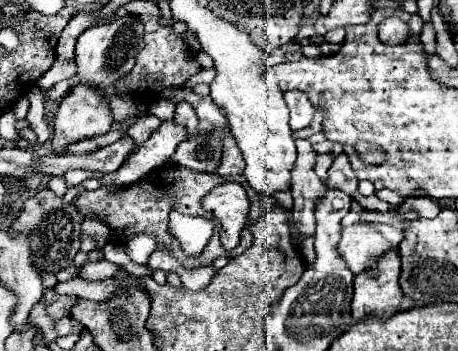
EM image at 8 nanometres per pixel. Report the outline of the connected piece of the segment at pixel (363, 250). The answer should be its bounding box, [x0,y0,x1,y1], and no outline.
[338,223,390,275]

